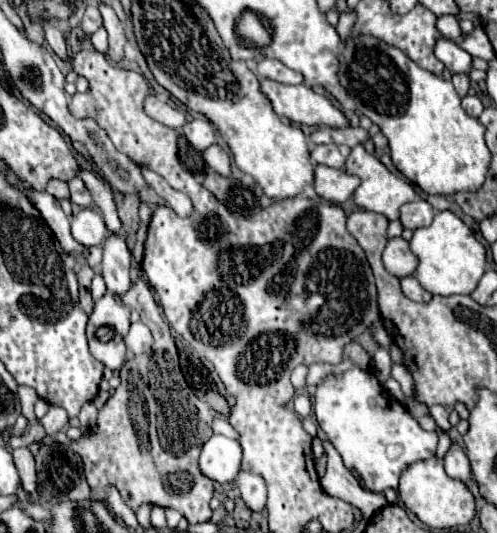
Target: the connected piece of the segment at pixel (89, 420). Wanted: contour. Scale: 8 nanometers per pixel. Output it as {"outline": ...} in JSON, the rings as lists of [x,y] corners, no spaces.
{"outline":[[[86,402],[86,404],[82,406],[80,414],[78,414],[80,424],[84,424],[84,426],[94,426],[94,424],[96,424],[96,414],[98,414],[96,406],[94,406],[92,402]]]}

